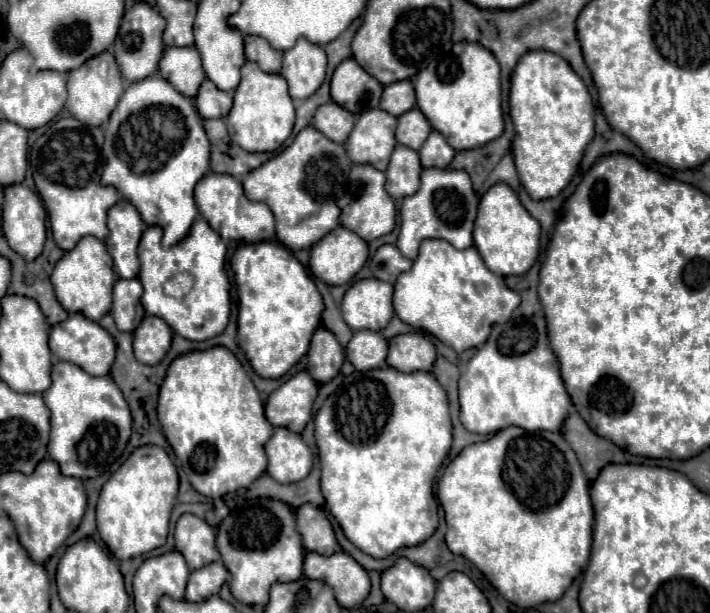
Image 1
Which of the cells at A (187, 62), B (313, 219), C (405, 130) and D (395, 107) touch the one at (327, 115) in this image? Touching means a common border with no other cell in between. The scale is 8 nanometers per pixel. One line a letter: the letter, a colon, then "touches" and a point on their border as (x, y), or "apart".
A: apart
B: touches (327, 136)
C: apart
D: apart

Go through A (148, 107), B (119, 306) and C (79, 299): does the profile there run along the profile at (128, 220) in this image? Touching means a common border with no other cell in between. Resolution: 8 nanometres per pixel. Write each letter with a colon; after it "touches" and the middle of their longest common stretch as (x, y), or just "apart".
A: touches (136, 209)
B: touches (126, 278)
C: touches (111, 258)

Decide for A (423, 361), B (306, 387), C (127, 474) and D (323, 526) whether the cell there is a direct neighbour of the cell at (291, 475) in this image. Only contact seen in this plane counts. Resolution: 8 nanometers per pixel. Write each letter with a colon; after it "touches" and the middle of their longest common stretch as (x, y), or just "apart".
A: apart
B: touches (288, 429)
C: apart
D: apart

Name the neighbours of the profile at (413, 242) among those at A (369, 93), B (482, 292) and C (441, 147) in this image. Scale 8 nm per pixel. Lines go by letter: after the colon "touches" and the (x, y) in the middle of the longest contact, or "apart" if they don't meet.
A: apart
B: touches (443, 240)
C: touches (435, 167)

